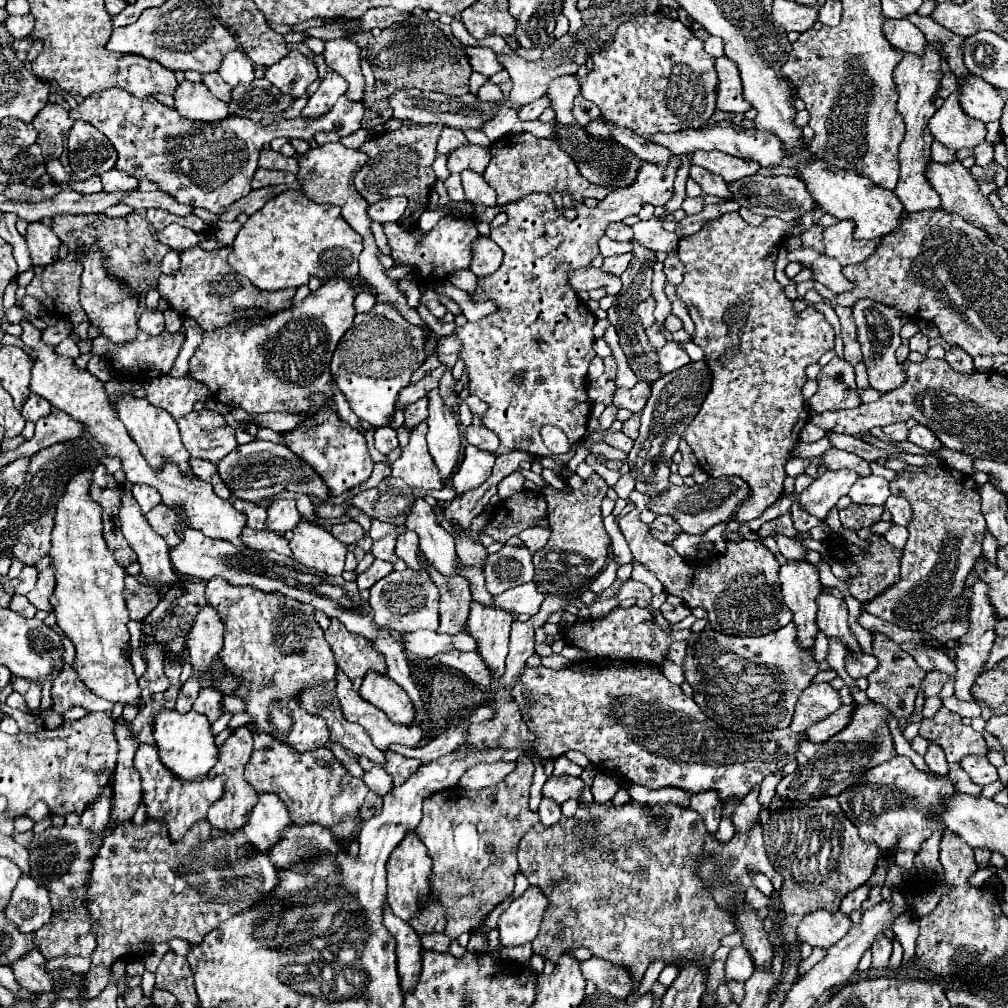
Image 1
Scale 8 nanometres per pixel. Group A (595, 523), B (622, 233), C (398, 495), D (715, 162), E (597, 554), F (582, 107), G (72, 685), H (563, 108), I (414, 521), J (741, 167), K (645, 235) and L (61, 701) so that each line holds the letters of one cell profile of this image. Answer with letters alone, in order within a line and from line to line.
A E
B
C
D J
F
G L
H
I
K

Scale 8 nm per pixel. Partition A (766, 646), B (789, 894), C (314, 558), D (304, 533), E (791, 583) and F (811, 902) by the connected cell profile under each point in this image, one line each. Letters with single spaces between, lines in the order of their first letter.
A
B F
C D
E

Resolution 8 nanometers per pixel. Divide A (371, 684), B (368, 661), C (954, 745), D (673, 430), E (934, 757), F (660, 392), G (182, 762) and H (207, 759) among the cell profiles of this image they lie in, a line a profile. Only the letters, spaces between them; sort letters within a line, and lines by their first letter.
A
B
C
D F
E
G H

